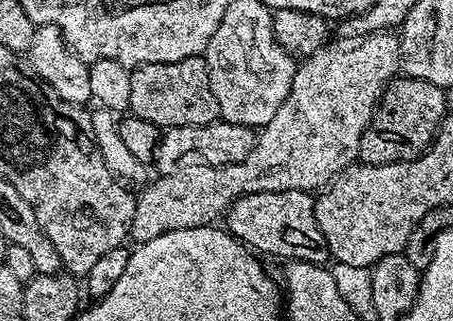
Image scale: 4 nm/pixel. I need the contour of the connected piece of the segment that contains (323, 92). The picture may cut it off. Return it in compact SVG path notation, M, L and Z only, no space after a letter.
M385 31L383 33L368 33L364 37L345 37L341 36L340 41L336 39L329 40L328 44L323 45L318 51L314 51L314 55L303 58L296 66L296 74L292 80L290 87L290 95L286 95L286 99L282 99L282 107L278 107L278 112L274 115L274 119L270 119L270 123L266 123L259 130L258 140L253 144L252 149L246 155L244 161L239 161L237 165L206 165L203 163L184 163L173 173L165 173L157 176L157 181L149 180L147 184L139 190L136 198L136 206L134 207L134 215L130 226L130 237L133 242L143 243L150 239L158 239L158 235L166 235L170 231L182 231L190 227L202 227L203 225L211 225L219 222L227 214L228 209L237 199L245 197L248 193L257 193L258 191L274 191L281 193L282 191L320 191L327 186L328 182L333 181L335 177L347 169L359 158L360 144L362 143L362 135L366 131L366 127L372 122L372 117L376 113L376 106L379 105L384 93L388 90L388 84L396 80L401 72L400 67L400 38L395 32Z

